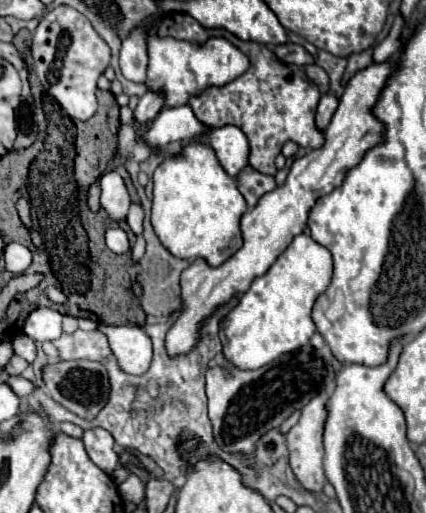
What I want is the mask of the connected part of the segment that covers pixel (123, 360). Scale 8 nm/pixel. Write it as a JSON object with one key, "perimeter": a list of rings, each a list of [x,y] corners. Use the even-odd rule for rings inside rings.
{"perimeter":[[[98,325],[108,337],[110,349],[118,361],[118,367],[128,375],[142,375],[148,371],[152,361],[152,341],[144,329],[136,325]]]}

